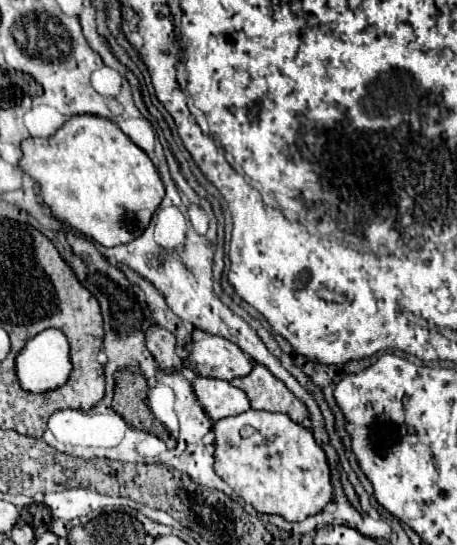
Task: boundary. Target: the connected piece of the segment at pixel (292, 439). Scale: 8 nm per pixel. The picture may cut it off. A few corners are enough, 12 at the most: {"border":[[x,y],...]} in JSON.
{"border":[[287,414],[217,420],[215,472],[257,512],[305,520],[329,462]]}

